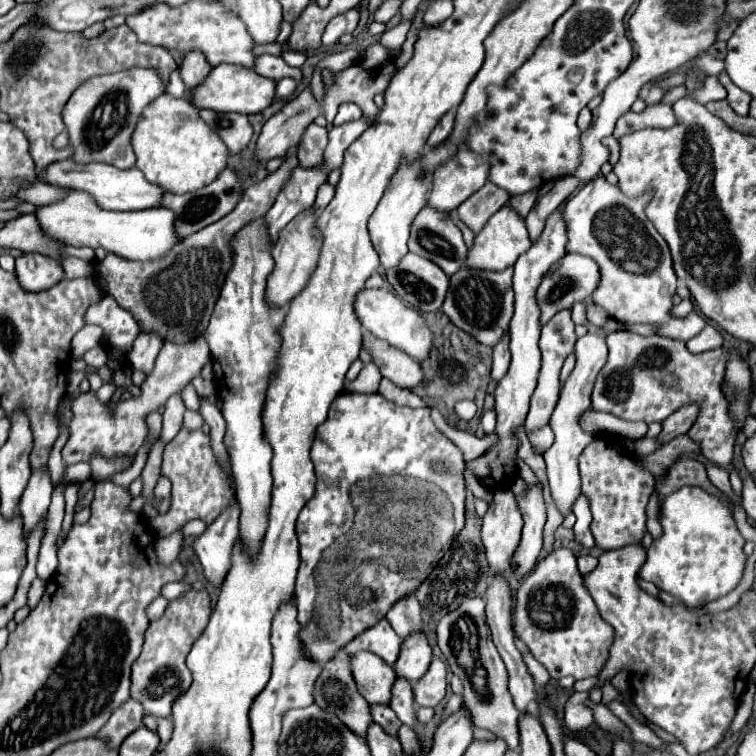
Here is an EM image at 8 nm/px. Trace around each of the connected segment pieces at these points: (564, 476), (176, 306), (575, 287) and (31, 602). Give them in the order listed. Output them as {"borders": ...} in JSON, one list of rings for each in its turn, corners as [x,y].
{"borders":[[[[588,332],[586,336],[578,338],[578,342],[576,342],[576,366],[562,384],[560,400],[558,400],[558,406],[556,406],[556,410],[552,414],[552,420],[550,420],[550,428],[554,430],[556,438],[554,438],[554,444],[544,452],[544,460],[546,460],[546,474],[548,474],[550,494],[552,494],[552,500],[554,500],[556,508],[560,510],[562,516],[572,512],[572,506],[574,506],[576,498],[580,496],[578,456],[582,454],[584,446],[594,440],[590,434],[586,434],[580,428],[580,418],[590,408],[590,392],[592,392],[592,386],[594,386],[594,378],[600,372],[600,368],[604,366],[606,356],[608,356],[608,352],[606,352],[606,334]]],[[[298,146],[286,152],[284,162],[276,172],[266,176],[262,182],[248,186],[240,202],[230,214],[202,228],[200,232],[184,238],[166,256],[140,262],[140,260],[126,260],[116,254],[106,254],[106,258],[96,264],[96,274],[94,274],[102,290],[114,296],[118,306],[132,312],[136,320],[140,320],[142,330],[156,328],[156,332],[160,332],[164,340],[168,338],[180,344],[198,336],[208,326],[214,304],[220,296],[220,286],[224,284],[226,274],[230,270],[232,236],[236,236],[244,228],[244,224],[250,224],[252,220],[264,216],[264,212],[274,204],[276,194],[284,188],[284,184],[292,176],[292,170],[298,166],[296,148]]],[[[566,254],[560,264],[556,264],[556,268],[552,268],[552,272],[548,272],[548,276],[544,276],[540,288],[538,288],[538,294],[536,294],[536,300],[538,300],[538,306],[540,306],[540,322],[546,324],[556,312],[560,310],[566,310],[566,308],[572,308],[572,304],[576,302],[584,302],[592,296],[592,292],[596,290],[596,286],[600,284],[600,266],[588,258],[588,256],[582,256],[582,254]]],[[[37,577],[32,582],[28,592],[28,601],[27,601],[27,605],[30,608],[30,610],[34,609],[37,606],[42,595],[45,592],[45,589],[46,589],[46,582],[40,580],[40,578]]]]}

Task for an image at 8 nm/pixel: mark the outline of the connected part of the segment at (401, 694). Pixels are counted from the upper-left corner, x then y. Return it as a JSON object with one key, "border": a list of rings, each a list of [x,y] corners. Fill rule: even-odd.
{"border":[[[396,680],[396,688],[392,688],[392,710],[406,726],[416,724],[416,702],[412,694],[412,686],[406,680]]]}

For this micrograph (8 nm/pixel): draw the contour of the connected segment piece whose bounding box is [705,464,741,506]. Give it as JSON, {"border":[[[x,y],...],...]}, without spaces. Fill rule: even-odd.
{"border":[[[705,465],[707,476],[711,483],[723,493],[727,494],[735,505],[741,506],[741,500],[736,496],[731,488],[729,473],[722,468],[714,465]]]}

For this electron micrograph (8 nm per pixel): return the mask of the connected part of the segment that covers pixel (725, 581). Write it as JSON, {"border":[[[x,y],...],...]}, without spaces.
{"border":[[[682,486],[664,498],[660,512],[662,512],[660,518],[662,536],[656,538],[648,548],[648,558],[642,564],[638,576],[648,582],[654,582],[658,588],[680,598],[688,608],[700,608],[706,604],[706,600],[716,600],[732,592],[744,576],[746,554],[742,548],[746,540],[738,532],[732,510],[724,502],[724,498],[708,494],[698,486]]]}

